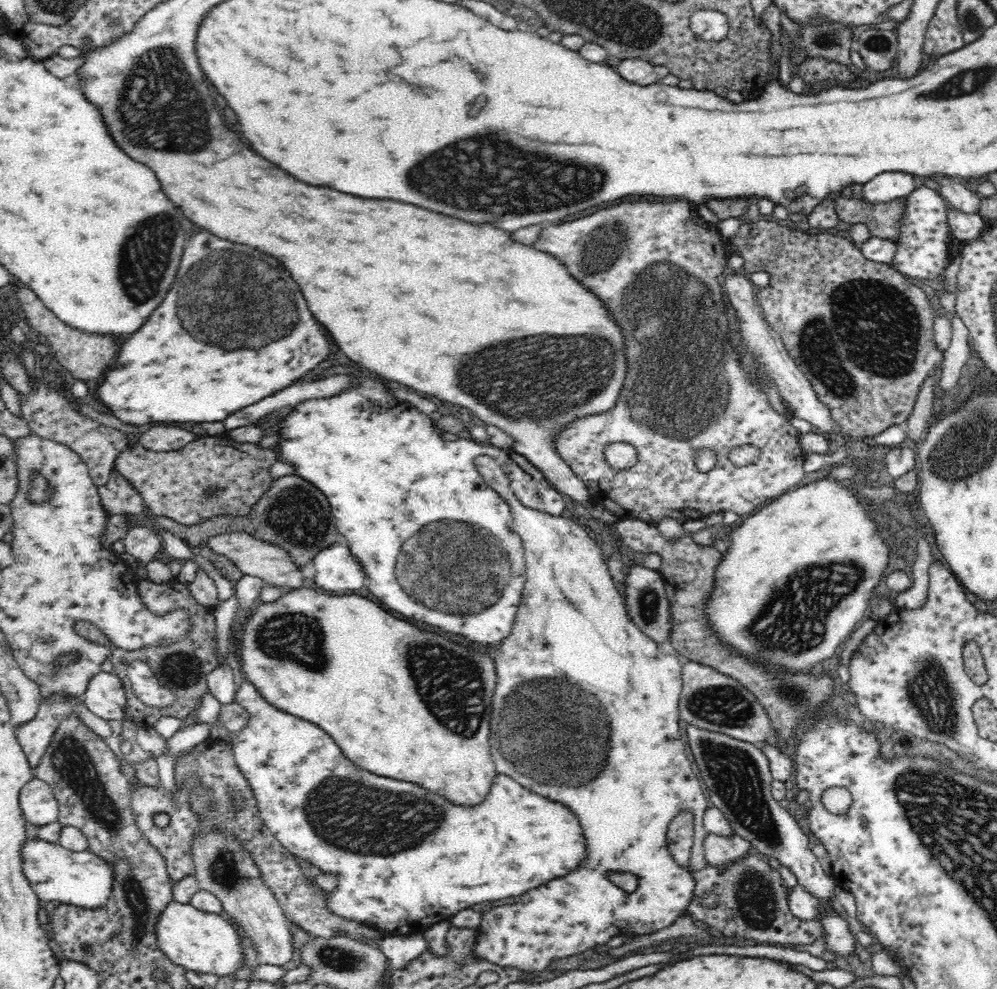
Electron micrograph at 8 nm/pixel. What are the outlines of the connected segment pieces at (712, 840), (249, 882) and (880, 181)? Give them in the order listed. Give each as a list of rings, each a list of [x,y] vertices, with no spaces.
[[[709,834],[704,840],[703,850],[706,862],[712,866],[722,866],[737,861],[748,853],[751,845],[740,835],[718,836]]]
[[[220,831],[195,836],[192,857],[198,890],[216,895],[224,907],[224,916],[236,924],[252,943],[259,964],[283,966],[294,956],[291,923],[285,917],[272,889],[260,877],[260,871],[249,853],[244,851],[237,840],[231,838],[232,835],[228,837]]]
[[[886,172],[862,185],[862,199],[866,203],[880,204],[907,197],[916,190],[914,176],[904,172]]]

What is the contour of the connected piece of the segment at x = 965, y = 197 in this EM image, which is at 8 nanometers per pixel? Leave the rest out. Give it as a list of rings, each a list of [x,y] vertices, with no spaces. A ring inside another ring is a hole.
[[[933,178],[934,182],[940,186],[939,193],[945,199],[945,202],[952,209],[959,210],[966,214],[976,214],[981,207],[981,199],[976,193],[971,192],[963,185],[963,181],[946,178]]]

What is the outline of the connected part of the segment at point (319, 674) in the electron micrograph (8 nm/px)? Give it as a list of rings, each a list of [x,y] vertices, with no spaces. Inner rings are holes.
[[[300,587],[282,593],[281,596],[272,602],[260,602],[254,608],[254,614],[249,612],[240,628],[240,638],[238,638],[238,655],[245,680],[256,687],[260,696],[264,697],[266,703],[273,708],[286,712],[306,720],[318,726],[324,733],[328,734],[334,743],[341,749],[345,758],[356,762],[364,770],[370,770],[378,776],[388,776],[396,780],[406,780],[420,784],[422,788],[428,788],[446,800],[454,804],[466,804],[474,806],[484,800],[484,796],[490,792],[490,785],[497,776],[496,768],[490,758],[490,748],[488,748],[488,730],[490,730],[490,714],[492,714],[492,694],[496,686],[496,670],[494,670],[494,660],[488,656],[488,652],[474,650],[464,644],[456,644],[452,638],[434,634],[428,630],[418,628],[412,622],[400,620],[386,612],[381,604],[376,600],[368,600],[358,594],[327,594],[310,587]],[[444,700],[450,704],[450,708],[444,708]]]

